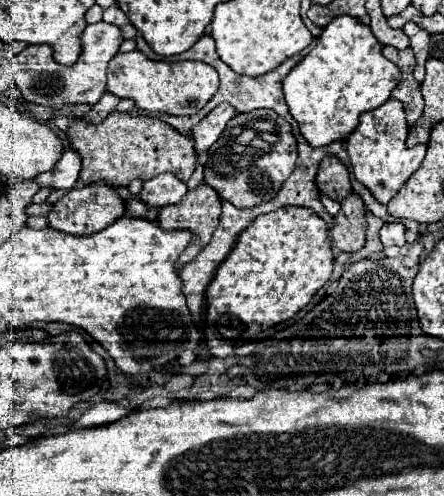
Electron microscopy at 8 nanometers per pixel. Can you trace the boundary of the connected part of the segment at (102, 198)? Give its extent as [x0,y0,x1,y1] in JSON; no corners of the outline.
[48,182,124,234]

